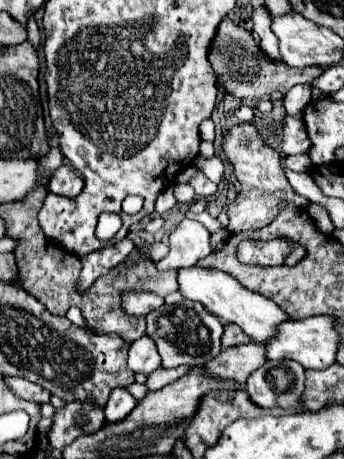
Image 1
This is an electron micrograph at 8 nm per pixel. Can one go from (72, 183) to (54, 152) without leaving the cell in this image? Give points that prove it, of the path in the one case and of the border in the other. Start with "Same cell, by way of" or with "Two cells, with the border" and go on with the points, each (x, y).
Two cells, with the border (51, 176), (52, 174), (54, 174), (54, 172), (56, 172), (56, 170), (58, 170), (58, 168), (60, 168), (60, 166), (62, 166), (66, 162)

